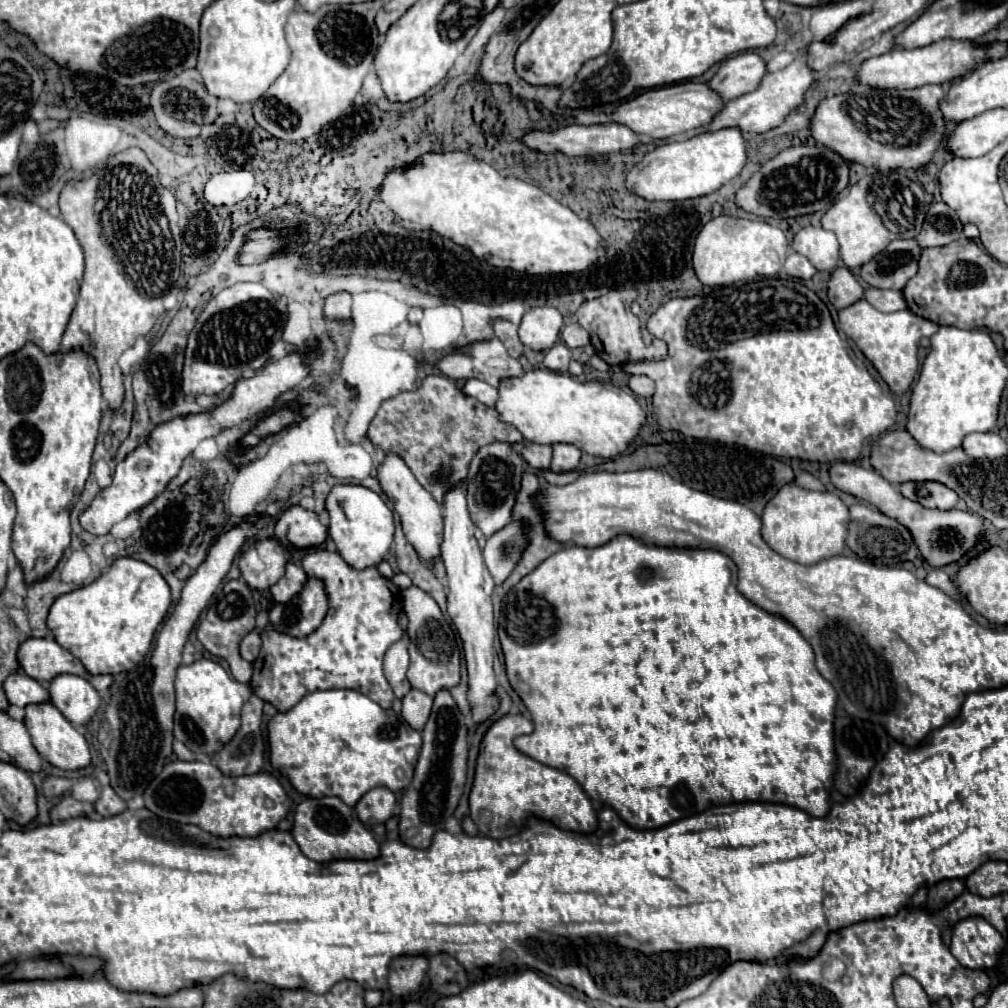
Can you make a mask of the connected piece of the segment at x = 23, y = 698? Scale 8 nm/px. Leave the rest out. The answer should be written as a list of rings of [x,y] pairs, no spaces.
[[[15,672],[15,674],[7,676],[3,682],[3,688],[5,688],[9,704],[21,706],[21,708],[27,704],[39,704],[39,702],[49,700],[47,688],[43,688],[37,680],[29,678],[23,672]]]

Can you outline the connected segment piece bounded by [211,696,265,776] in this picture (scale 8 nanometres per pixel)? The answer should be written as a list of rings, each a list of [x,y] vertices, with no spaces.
[[[251,696],[241,710],[241,728],[219,752],[211,758],[225,776],[249,776],[263,766],[265,740],[261,734],[263,700]]]

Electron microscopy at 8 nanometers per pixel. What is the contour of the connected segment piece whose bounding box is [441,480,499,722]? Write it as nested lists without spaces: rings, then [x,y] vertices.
[[[465,480],[457,482],[443,496],[443,526],[445,528],[443,528],[441,556],[445,560],[445,568],[447,568],[447,576],[449,576],[447,612],[463,640],[465,662],[467,662],[467,672],[469,672],[469,702],[473,708],[473,720],[483,722],[499,708],[499,700],[495,696],[497,680],[493,674],[495,624],[493,624],[491,598],[483,590],[483,556],[481,556],[481,550],[475,540],[475,524],[467,510]]]

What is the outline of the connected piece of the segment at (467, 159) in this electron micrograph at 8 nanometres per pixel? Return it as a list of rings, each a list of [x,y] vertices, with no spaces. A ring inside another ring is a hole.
[[[459,150],[425,152],[403,170],[389,170],[377,192],[383,204],[401,220],[453,240],[471,250],[479,260],[487,258],[487,264],[497,268],[513,268],[525,274],[577,274],[605,256],[605,240],[591,222],[579,218],[571,208],[559,204],[541,188],[519,178],[503,178],[487,162]]]

